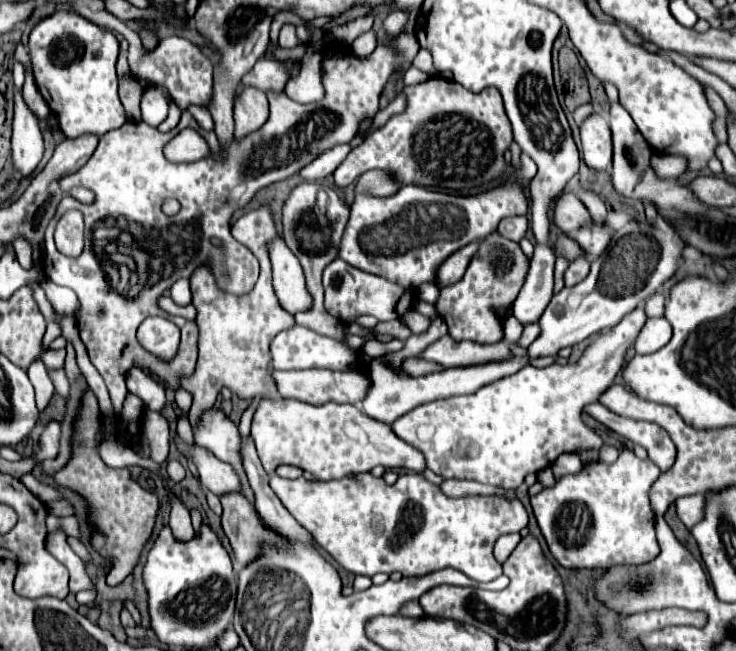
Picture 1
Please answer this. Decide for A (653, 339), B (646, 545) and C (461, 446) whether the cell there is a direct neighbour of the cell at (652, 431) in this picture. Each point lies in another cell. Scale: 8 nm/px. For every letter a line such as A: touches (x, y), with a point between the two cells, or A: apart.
A: apart
B: touches (655, 464)
C: touches (588, 404)

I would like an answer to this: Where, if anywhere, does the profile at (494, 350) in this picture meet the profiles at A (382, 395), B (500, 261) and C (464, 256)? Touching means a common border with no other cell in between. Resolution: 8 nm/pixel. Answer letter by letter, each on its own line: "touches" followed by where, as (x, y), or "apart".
A: touches (479, 364)
B: touches (472, 340)
C: apart

